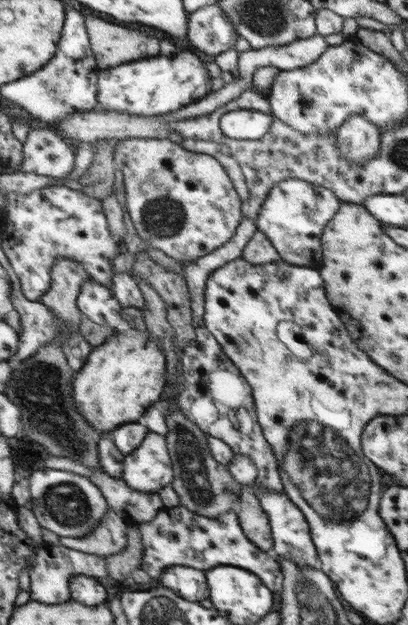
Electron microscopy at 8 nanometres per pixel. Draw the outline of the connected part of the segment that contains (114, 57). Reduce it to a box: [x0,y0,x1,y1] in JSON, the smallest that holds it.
[86,16,160,70]

